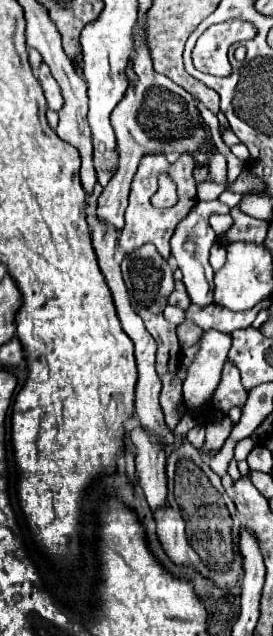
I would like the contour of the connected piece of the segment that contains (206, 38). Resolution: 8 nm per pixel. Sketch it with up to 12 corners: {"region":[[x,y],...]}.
{"region":[[240,19],[208,27],[192,53],[196,69],[230,75],[228,47],[256,37]]}

